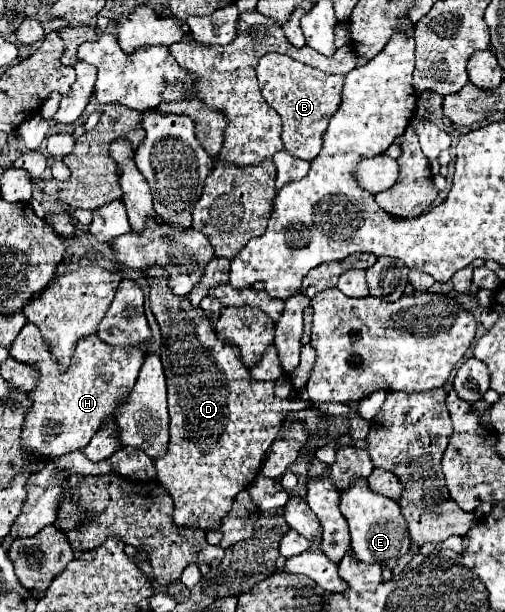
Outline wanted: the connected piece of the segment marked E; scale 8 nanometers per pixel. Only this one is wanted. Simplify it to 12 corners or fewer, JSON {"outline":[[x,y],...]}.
{"outline":[[366,479],[340,493],[356,559],[394,569],[410,535]]}

